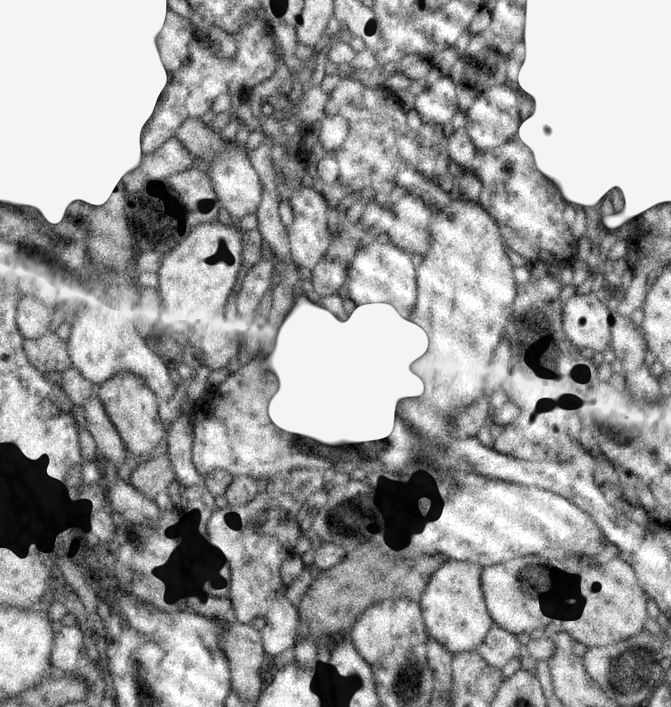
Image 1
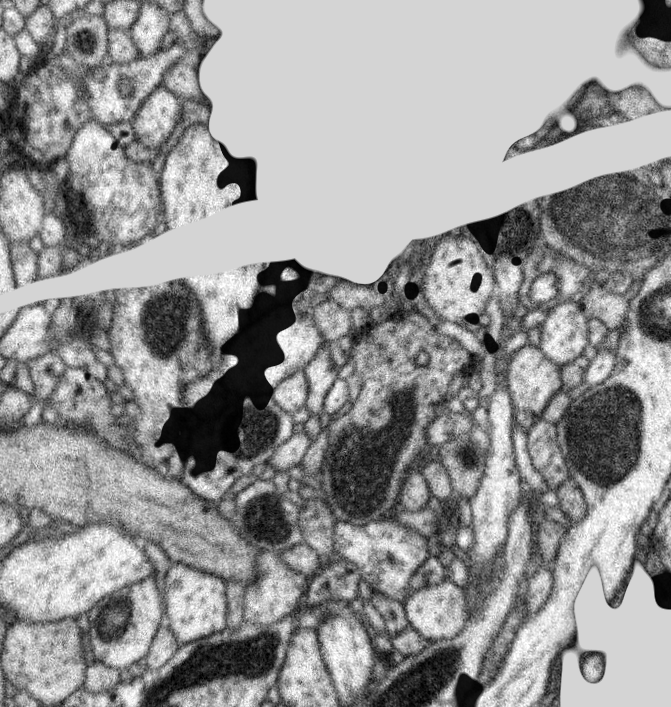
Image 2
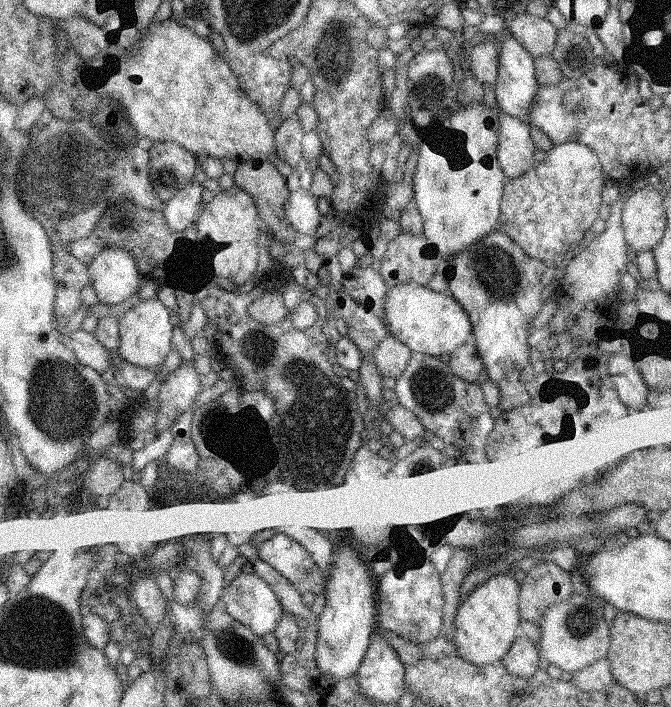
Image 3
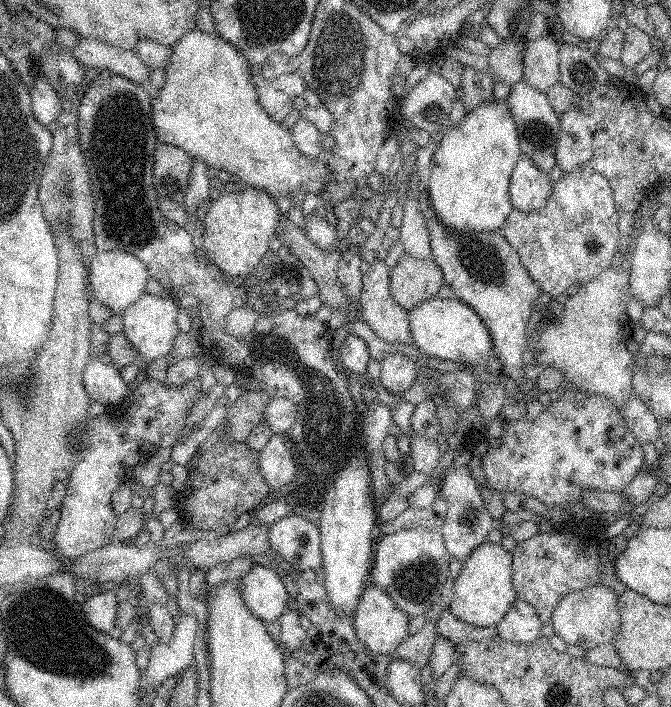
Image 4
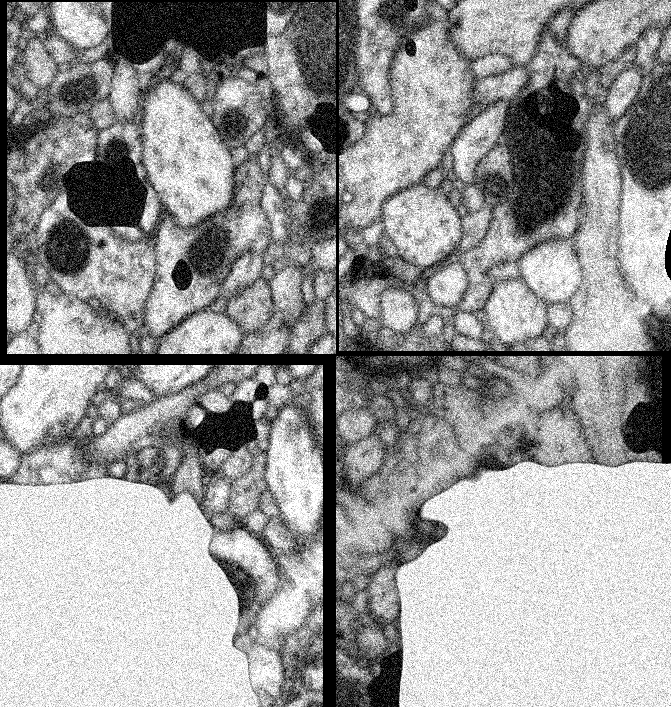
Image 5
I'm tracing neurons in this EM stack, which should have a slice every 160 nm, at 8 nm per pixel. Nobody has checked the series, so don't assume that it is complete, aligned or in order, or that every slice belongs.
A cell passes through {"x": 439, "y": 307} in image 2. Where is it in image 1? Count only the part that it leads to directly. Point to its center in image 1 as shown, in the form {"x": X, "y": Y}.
{"x": 196, "y": 276}

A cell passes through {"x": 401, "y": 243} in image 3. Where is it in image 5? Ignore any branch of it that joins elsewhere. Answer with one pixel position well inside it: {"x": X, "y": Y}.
{"x": 252, "y": 310}

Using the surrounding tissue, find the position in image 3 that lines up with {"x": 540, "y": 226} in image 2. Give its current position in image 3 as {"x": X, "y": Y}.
{"x": 135, "y": 189}

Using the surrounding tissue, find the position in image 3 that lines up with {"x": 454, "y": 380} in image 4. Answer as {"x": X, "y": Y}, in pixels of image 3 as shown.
{"x": 452, "y": 370}

